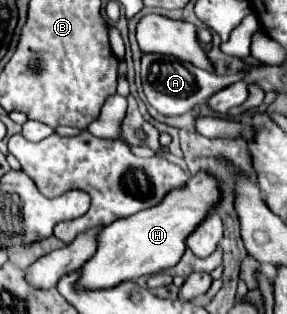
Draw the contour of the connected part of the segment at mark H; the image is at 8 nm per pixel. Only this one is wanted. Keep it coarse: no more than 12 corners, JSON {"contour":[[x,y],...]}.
{"contour":[[191,177],[161,205],[103,227],[75,289],[101,291],[177,265],[219,201]]}

